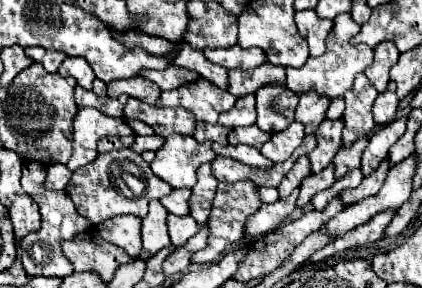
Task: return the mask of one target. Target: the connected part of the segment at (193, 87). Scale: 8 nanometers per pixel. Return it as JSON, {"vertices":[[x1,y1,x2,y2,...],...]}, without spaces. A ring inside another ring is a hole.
{"vertices":[[197,79,193,83,181,85,181,89,161,93,161,97,157,99,157,107,183,107,191,111,197,121,217,123,219,113,229,111,235,101,237,97,233,97,231,93,217,89,205,79]]}

